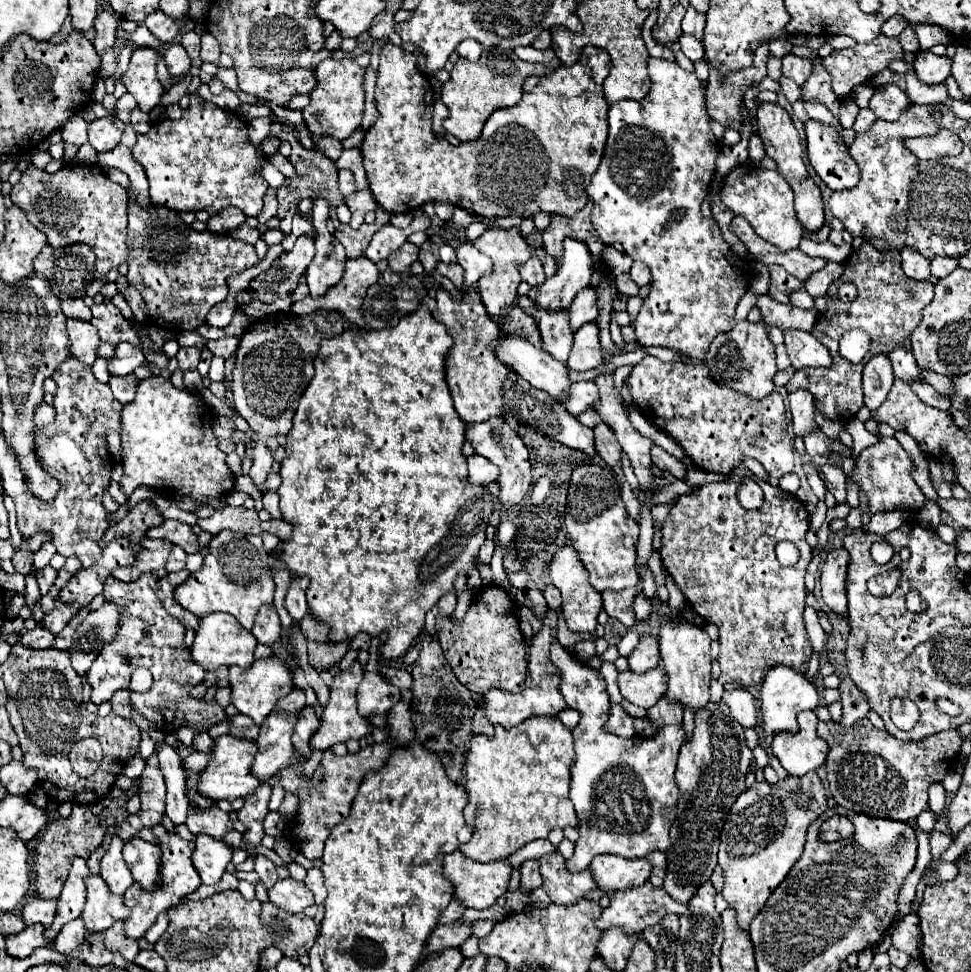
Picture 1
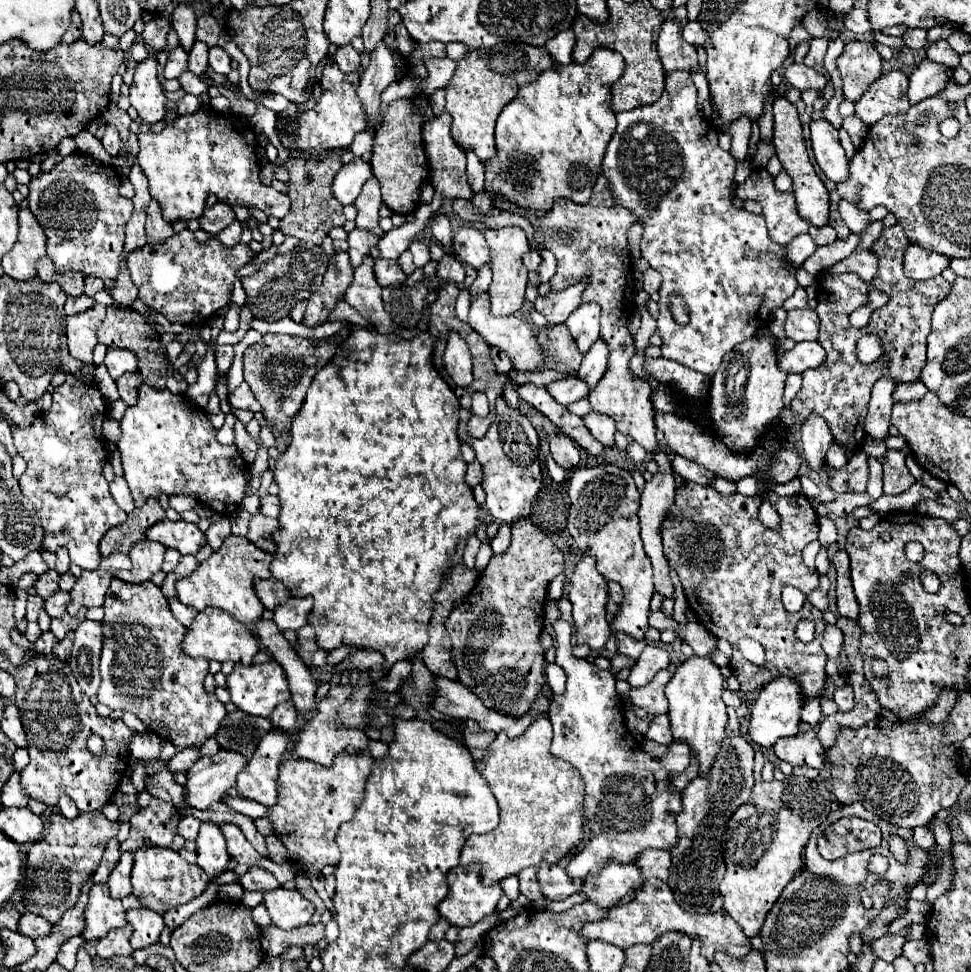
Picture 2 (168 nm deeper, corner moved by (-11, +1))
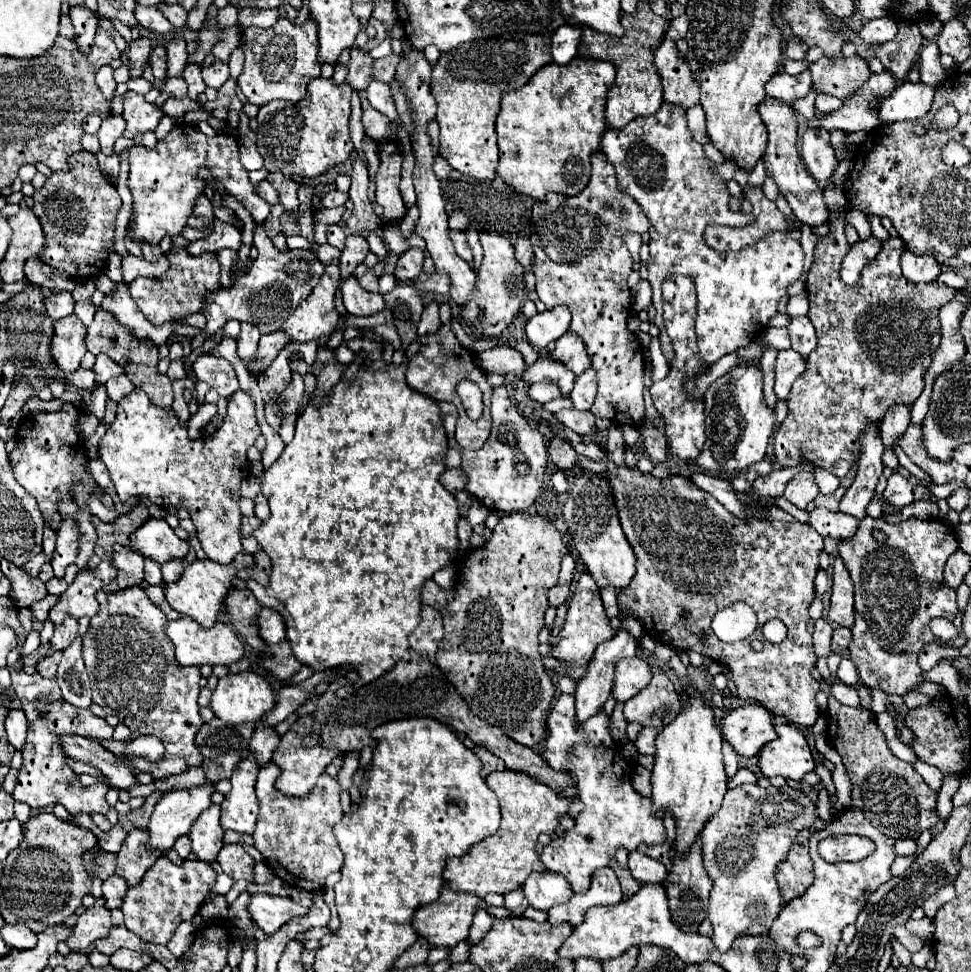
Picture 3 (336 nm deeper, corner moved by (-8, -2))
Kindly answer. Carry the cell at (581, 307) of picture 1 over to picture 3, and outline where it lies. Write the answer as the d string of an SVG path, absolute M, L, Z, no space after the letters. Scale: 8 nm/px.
M565 333L563 337L559 337L555 351L549 353L549 357L563 363L565 367L569 367L575 375L581 375L591 365L591 359L587 355L583 341L573 333Z

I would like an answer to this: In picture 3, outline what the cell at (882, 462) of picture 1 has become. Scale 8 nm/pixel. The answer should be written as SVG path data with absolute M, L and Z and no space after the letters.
M893 473L889 479L887 479L887 487L881 495L893 509L901 511L903 507L907 507L909 503L913 503L913 489L909 485L909 481L901 475L901 473Z

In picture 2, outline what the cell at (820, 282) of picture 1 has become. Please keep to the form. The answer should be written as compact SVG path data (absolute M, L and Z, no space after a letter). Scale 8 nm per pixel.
M856 248L848 258L840 260L838 264L830 266L824 272L832 272L832 276L838 276L838 274L844 274L844 272L854 272L864 282L870 282L876 276L876 268L878 268L878 260L876 260L874 252L864 250L864 248Z

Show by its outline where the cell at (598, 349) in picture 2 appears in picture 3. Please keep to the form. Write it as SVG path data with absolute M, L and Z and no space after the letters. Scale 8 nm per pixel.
M587 369L583 375L575 379L575 387L571 391L573 407L579 411L589 411L597 393L597 377L593 369Z

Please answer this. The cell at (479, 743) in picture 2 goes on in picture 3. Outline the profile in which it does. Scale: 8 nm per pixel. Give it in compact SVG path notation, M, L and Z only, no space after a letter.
M477 745L473 751L481 759L481 763L483 763L483 769L481 769L483 777L487 777L493 771L505 771L505 763L501 763L501 759L497 759L497 755L493 755L489 749Z

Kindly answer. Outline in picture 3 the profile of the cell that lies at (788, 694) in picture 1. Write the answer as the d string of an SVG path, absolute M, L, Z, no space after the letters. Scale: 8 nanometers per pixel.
M759 703L731 709L719 721L721 737L739 757L755 757L765 743L777 737L771 717L773 715Z

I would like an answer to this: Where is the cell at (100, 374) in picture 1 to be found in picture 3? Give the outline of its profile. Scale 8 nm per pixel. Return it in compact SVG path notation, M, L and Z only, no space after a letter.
M97 385L93 395L91 395L91 413L97 417L97 419L103 419L103 413L105 413L105 401L107 401L107 391L103 385Z

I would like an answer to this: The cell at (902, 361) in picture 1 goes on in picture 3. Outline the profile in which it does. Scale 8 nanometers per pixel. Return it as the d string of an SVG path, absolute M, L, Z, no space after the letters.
M891 407L889 409L881 425L881 439L885 443L885 449L893 449L899 437L907 431L909 415L911 415L911 407Z

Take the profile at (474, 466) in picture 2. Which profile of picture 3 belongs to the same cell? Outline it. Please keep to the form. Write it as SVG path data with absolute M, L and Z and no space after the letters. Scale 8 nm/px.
M447 469L447 471L443 471L443 475L441 475L441 483L443 483L443 487L449 491L449 493L459 493L459 491L463 491L465 489L465 485L467 485L467 475L463 475L461 473L461 469Z

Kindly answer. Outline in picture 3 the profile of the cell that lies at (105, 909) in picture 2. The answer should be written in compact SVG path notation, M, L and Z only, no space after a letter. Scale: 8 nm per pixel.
M101 897L95 901L93 907L85 909L79 915L79 919L73 927L73 935L69 935L69 939L65 943L73 953L87 953L85 949L89 949L93 945L93 941L109 935L111 925L113 923L111 923L109 909L105 907L105 899Z

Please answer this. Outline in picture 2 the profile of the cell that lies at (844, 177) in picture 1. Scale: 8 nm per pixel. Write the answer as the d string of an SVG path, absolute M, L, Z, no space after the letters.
M812 120L810 122L810 140L812 152L816 156L822 172L836 184L848 180L848 158L840 144L838 130L828 120Z

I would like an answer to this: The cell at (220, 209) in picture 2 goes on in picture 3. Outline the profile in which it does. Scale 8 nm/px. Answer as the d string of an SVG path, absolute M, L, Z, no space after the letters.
M201 195L201 199L197 199L197 203L193 207L193 213L189 215L187 225L195 227L195 229L201 229L201 227L207 227L213 219L215 219L215 215L213 215L211 201L207 199L207 195Z

